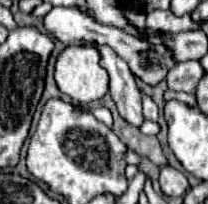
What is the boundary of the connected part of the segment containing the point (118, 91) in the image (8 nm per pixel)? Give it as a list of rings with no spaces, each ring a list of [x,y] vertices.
[[[82,42],[84,46],[94,46],[100,52],[100,64],[110,74],[110,96],[114,98],[120,116],[132,126],[142,124],[142,94],[136,86],[128,64],[110,48],[96,42]]]

